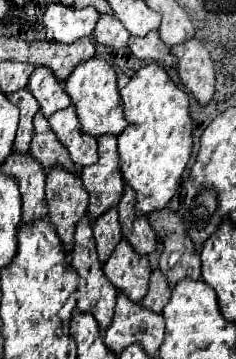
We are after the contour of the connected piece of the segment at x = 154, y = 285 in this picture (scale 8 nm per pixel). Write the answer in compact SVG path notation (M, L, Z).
M154 270L152 272L152 278L150 278L148 294L142 300L142 306L160 314L164 310L164 306L168 304L168 298L170 298L168 280L166 280L166 276L160 270Z

